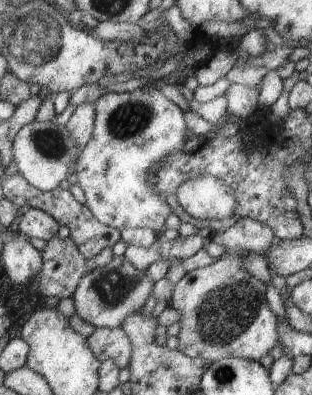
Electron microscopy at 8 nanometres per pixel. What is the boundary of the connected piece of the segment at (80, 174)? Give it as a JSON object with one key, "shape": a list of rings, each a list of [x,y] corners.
{"shape":[[[139,88],[130,93],[110,92],[101,96],[94,103],[95,119],[89,143],[83,148],[76,163],[78,185],[85,194],[85,205],[96,217],[97,221],[109,227],[124,230],[125,228],[149,228],[159,235],[167,229],[165,220],[171,213],[169,205],[149,183],[149,177],[154,175],[154,169],[163,160],[181,149],[185,143],[185,119],[183,111],[163,97],[157,89]]]}

